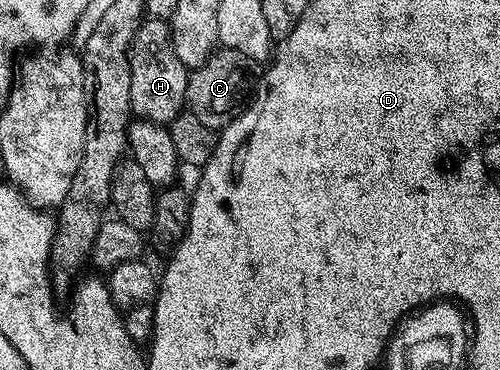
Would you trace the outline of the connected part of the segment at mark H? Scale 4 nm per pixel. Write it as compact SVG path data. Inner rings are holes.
M150 17L143 20L134 31L130 51L131 65L131 111L135 118L169 126L187 108L186 88L188 70L176 59L174 46L170 43L170 26L163 18Z

